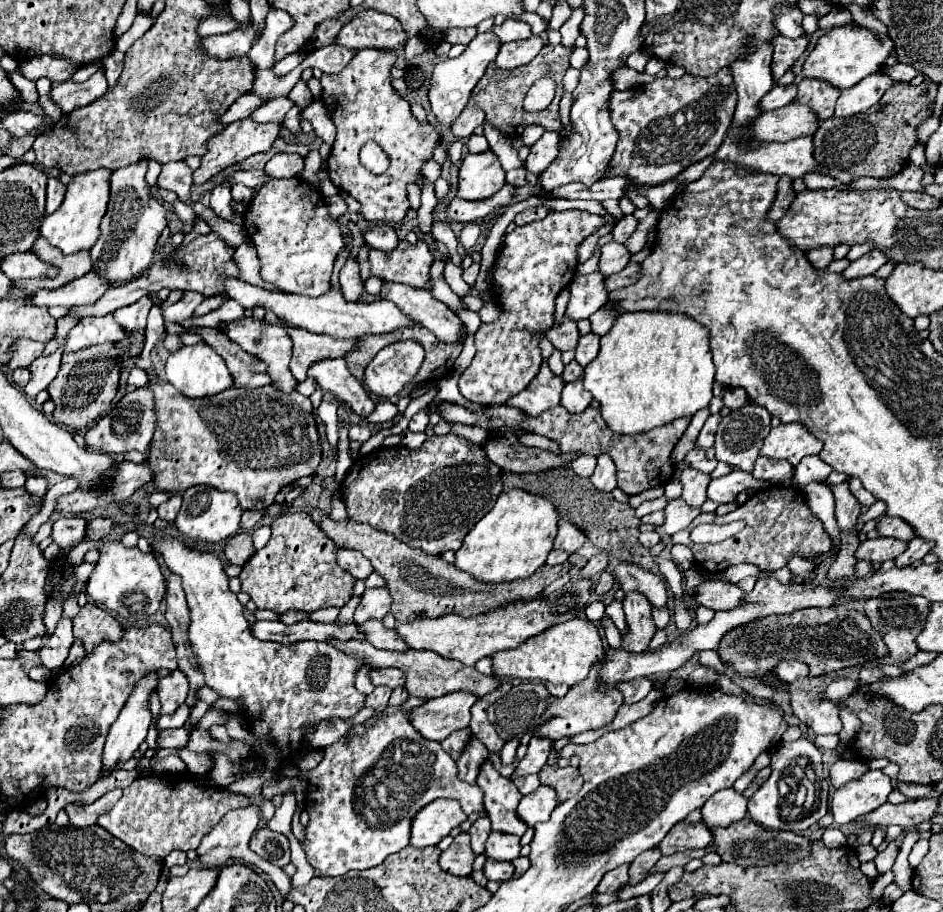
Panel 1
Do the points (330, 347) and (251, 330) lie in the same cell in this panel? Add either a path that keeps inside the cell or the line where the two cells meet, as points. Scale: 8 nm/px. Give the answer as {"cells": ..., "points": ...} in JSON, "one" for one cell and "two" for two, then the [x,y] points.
{"cells":"two","points":[[261,321],[263,324],[282,326],[288,332],[293,343],[290,364],[291,372],[299,382]]}

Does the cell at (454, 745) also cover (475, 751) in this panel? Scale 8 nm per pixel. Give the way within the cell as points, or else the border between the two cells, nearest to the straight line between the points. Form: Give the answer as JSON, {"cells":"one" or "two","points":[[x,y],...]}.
{"cells":"two","points":[[457,762],[458,759],[460,759],[460,757],[462,756],[464,749],[466,749],[466,745],[468,745],[473,736]]}

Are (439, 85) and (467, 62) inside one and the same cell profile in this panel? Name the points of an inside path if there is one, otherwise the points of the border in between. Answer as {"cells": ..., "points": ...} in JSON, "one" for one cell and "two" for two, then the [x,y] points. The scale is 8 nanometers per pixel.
{"cells":"one","points":[[453,73]]}

